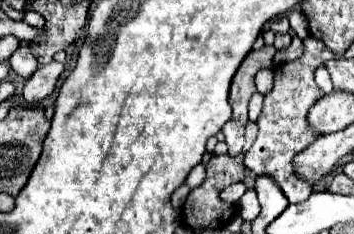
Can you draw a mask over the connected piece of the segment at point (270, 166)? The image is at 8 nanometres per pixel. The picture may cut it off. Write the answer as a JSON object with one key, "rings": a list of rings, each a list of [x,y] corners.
{"rings":[[[307,37],[303,43],[305,43],[305,53],[299,59],[295,59],[291,63],[281,63],[275,67],[275,87],[269,95],[265,95],[263,111],[257,119],[259,135],[257,135],[253,147],[245,153],[245,167],[249,171],[253,171],[257,177],[259,175],[273,177],[277,181],[277,185],[283,189],[289,203],[301,203],[311,195],[311,183],[299,179],[293,171],[293,157],[299,151],[303,151],[317,137],[317,133],[313,133],[307,125],[307,111],[325,93],[313,81],[313,73],[325,61],[337,57],[335,53],[331,53],[325,47],[323,41],[319,41],[315,37]]]}

